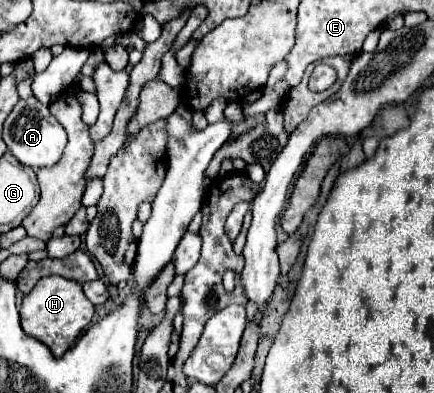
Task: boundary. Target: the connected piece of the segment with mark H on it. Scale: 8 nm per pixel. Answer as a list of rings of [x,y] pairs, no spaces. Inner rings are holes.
[[[47,276],[47,278],[41,278],[35,284],[35,288],[23,298],[19,316],[21,316],[21,328],[29,336],[47,344],[49,350],[53,352],[53,356],[59,358],[73,346],[73,342],[79,338],[79,334],[85,330],[85,326],[89,326],[93,312],[95,312],[95,308],[83,294],[81,284],[67,280],[67,278]]]

